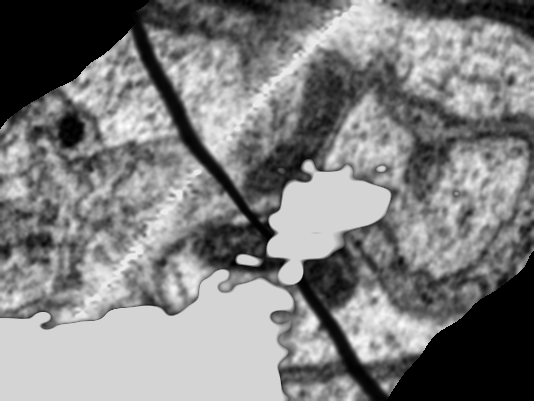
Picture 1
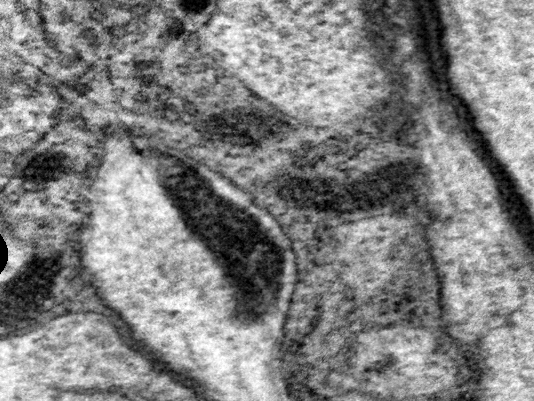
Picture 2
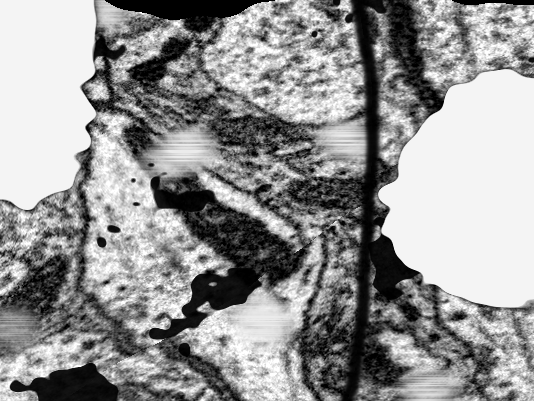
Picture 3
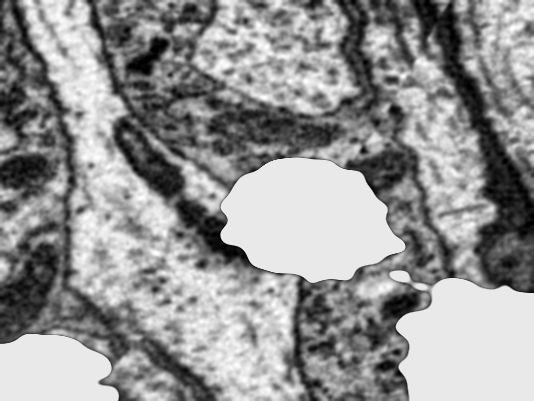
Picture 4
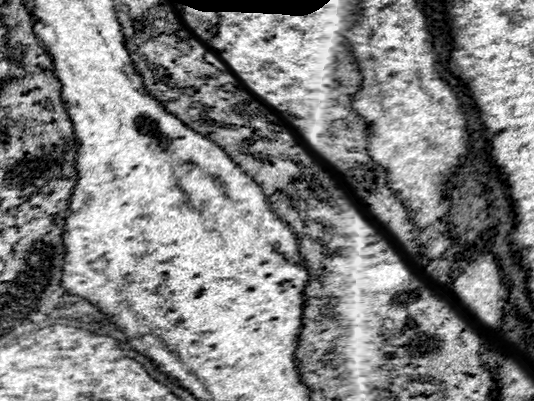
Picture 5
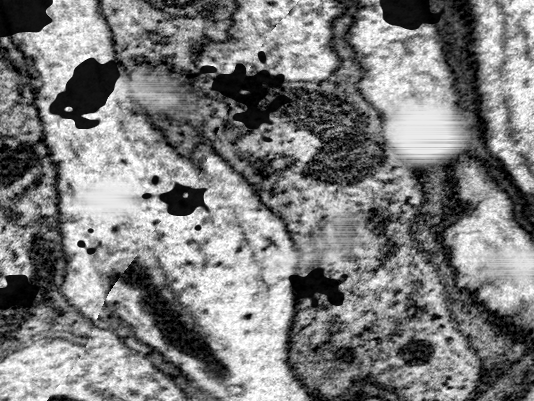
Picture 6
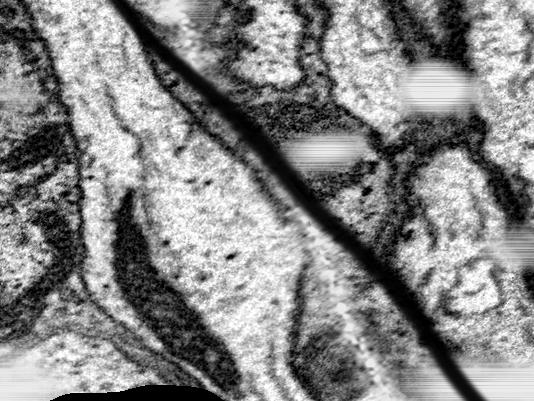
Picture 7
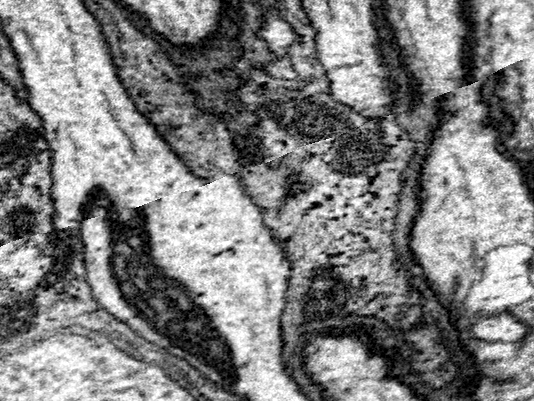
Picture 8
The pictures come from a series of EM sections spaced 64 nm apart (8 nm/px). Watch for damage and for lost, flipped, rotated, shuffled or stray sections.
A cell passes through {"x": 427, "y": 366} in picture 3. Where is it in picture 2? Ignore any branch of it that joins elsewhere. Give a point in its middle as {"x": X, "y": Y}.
{"x": 389, "y": 362}

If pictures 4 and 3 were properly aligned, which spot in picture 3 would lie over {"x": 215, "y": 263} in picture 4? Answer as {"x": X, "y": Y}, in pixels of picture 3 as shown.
{"x": 230, "y": 259}

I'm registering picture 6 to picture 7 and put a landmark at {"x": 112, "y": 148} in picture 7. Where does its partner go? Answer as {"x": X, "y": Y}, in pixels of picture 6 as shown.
{"x": 85, "y": 164}

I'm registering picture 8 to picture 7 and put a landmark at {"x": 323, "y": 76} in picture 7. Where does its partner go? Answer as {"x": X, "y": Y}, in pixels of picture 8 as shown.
{"x": 325, "y": 76}

